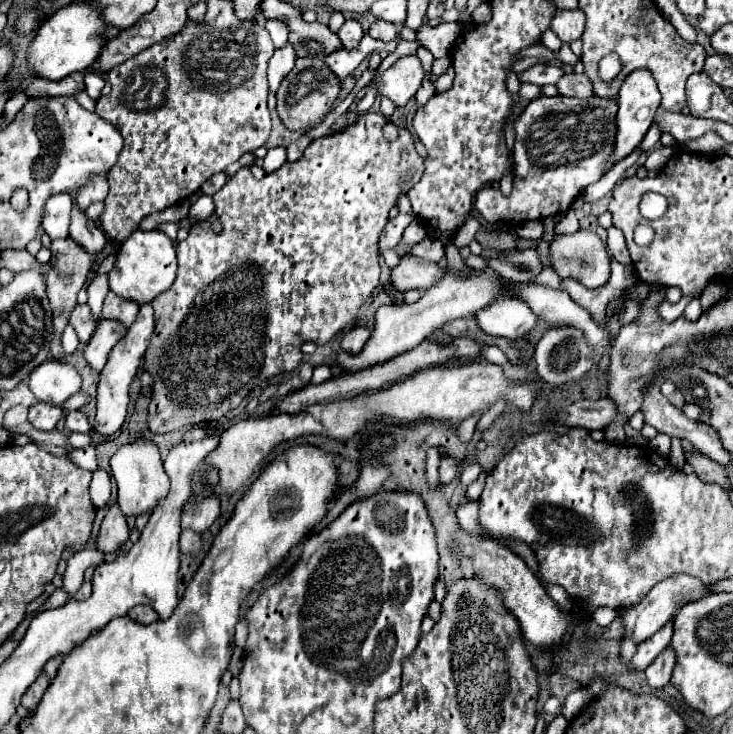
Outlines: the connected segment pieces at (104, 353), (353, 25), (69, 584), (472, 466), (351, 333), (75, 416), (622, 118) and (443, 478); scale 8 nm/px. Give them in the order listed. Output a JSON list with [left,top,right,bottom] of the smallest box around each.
[[84,319,126,371],[338,19,364,49],[64,549,104,595],[460,461,482,488],[340,325,372,355],[66,409,92,433],[608,71,660,163],[438,457,458,485]]

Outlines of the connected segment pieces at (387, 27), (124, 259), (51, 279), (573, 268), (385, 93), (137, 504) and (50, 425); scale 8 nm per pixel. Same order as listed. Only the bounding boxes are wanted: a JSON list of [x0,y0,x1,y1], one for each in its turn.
[[370,21,398,43],[108,231,176,303],[46,237,94,337],[548,229,610,289],[378,55,424,107],[110,439,168,517],[28,403,64,431]]

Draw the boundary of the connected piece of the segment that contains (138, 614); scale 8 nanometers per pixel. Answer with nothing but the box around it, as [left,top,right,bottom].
[128,605,158,625]

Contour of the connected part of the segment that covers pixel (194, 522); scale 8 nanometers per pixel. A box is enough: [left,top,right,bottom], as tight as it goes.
[182,497,220,533]

